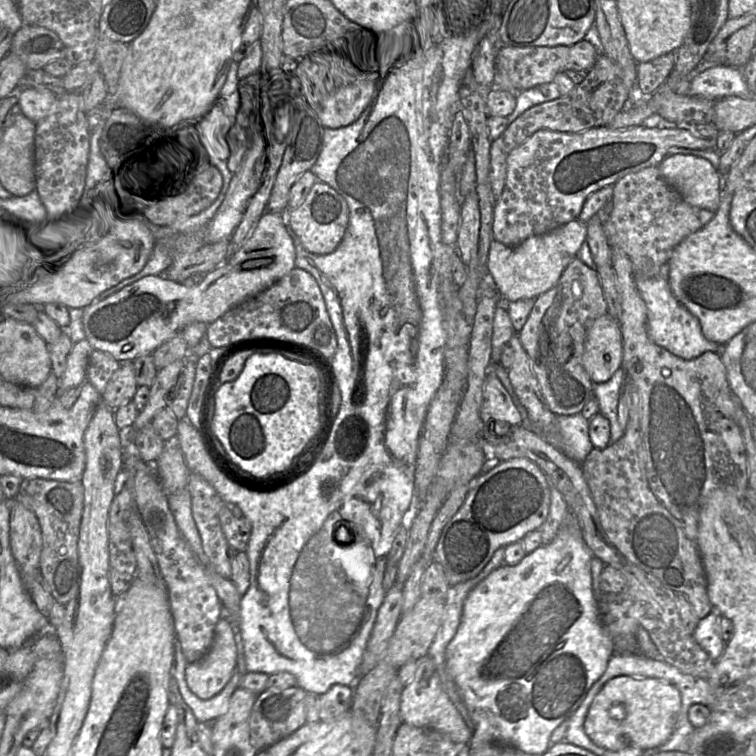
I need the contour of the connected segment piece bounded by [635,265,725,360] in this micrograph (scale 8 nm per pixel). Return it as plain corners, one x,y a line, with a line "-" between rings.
664,265
657,276
637,276
635,281
647,307
649,335
656,344
686,360
697,358
705,352
723,352
725,345
708,340
702,332
699,320
673,295
668,281
668,265

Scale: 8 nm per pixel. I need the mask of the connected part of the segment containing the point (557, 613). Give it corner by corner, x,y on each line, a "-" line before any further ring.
568,513
566,520
554,540
542,544
528,553
519,563
503,564
484,578
467,596
460,624
452,640
447,645
444,657
444,675
455,685
462,703
465,705
473,724
473,736
470,748
487,743
508,745
518,752
542,755
550,746
553,731
568,720
580,707
591,687
604,673
610,657
614,654
612,639
606,633
600,618
598,596
593,589
591,562
594,558
591,550
584,542
580,526
575,517

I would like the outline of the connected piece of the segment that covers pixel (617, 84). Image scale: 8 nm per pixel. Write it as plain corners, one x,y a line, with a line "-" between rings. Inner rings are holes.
600,53
595,65
585,74
581,84
565,96
545,102
522,113
504,133
493,141
490,157
489,182
496,200
500,197
506,184
507,158
511,151
527,141
534,133
550,130
563,133
579,133
596,127
604,127
630,104
630,93
623,80
620,67

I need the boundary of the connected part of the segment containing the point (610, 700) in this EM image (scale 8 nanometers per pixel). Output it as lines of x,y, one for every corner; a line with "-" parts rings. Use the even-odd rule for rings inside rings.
619,676
608,681
594,698
584,731
599,747
619,751
636,747
653,750
672,735
681,707
681,694
672,684
649,676

